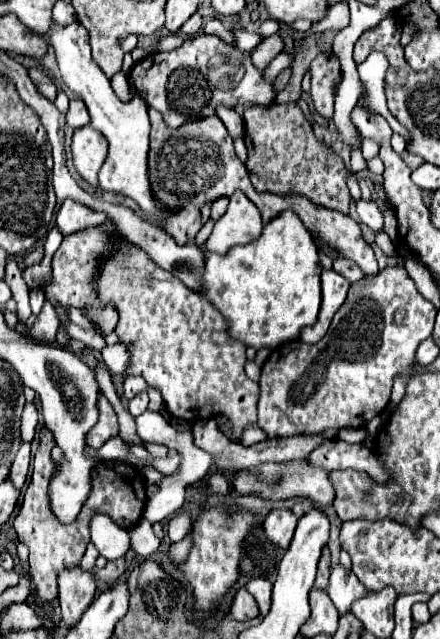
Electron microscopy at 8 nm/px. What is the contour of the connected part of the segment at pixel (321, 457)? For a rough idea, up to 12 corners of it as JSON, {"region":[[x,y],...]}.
{"region":[[339,439],[323,443],[309,461],[363,471],[377,483],[393,479],[373,451]]}

